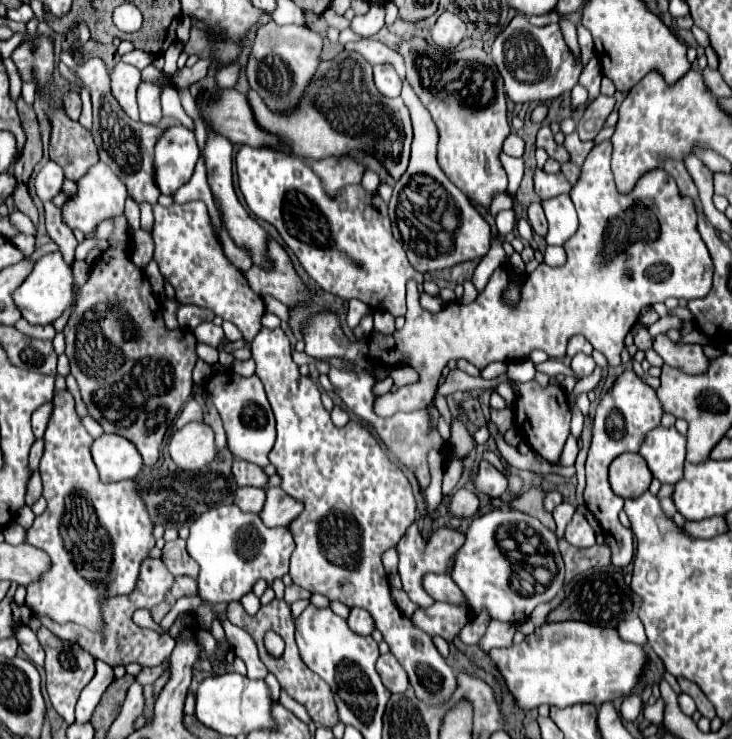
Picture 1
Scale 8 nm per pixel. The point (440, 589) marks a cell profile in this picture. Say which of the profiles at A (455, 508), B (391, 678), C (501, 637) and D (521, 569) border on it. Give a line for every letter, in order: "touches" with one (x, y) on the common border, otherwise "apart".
A: apart
B: apart
C: apart
D: touches (457, 588)

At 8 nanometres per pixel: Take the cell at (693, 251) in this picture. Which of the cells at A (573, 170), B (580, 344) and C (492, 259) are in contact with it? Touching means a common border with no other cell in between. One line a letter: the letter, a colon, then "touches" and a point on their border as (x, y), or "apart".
A: touches (578, 174)
B: touches (584, 337)
C: touches (490, 276)

